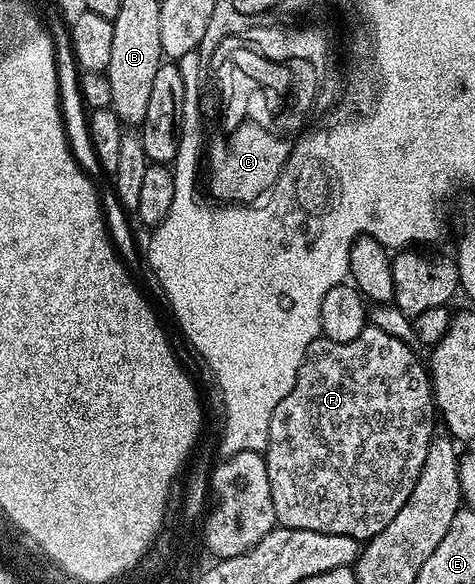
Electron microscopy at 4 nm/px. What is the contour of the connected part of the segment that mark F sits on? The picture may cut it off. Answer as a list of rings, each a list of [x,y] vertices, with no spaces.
[[[371,324],[365,326],[364,330],[358,332],[358,336],[354,336],[354,340],[349,342],[332,342],[329,338],[321,336],[314,340],[314,344],[310,344],[310,348],[306,348],[306,356],[294,380],[294,388],[290,388],[286,400],[282,400],[282,404],[274,408],[274,416],[270,416],[266,461],[270,496],[273,497],[274,512],[279,525],[341,534],[357,540],[369,540],[378,536],[394,520],[394,516],[406,504],[410,492],[414,489],[422,464],[426,461],[427,449],[430,448],[432,437],[438,430],[438,411],[432,396],[432,379],[425,363],[424,366],[420,363],[418,355],[420,354],[415,349],[402,340],[387,335],[386,332],[382,332],[382,329]]]

